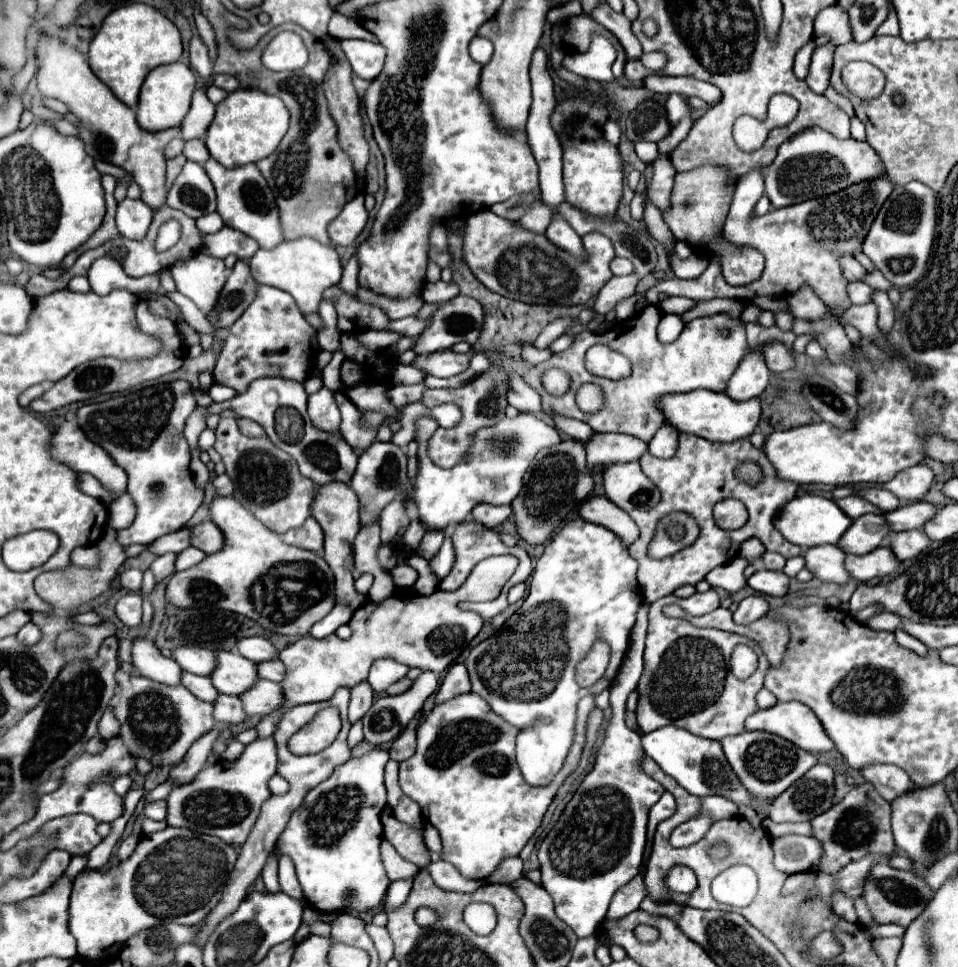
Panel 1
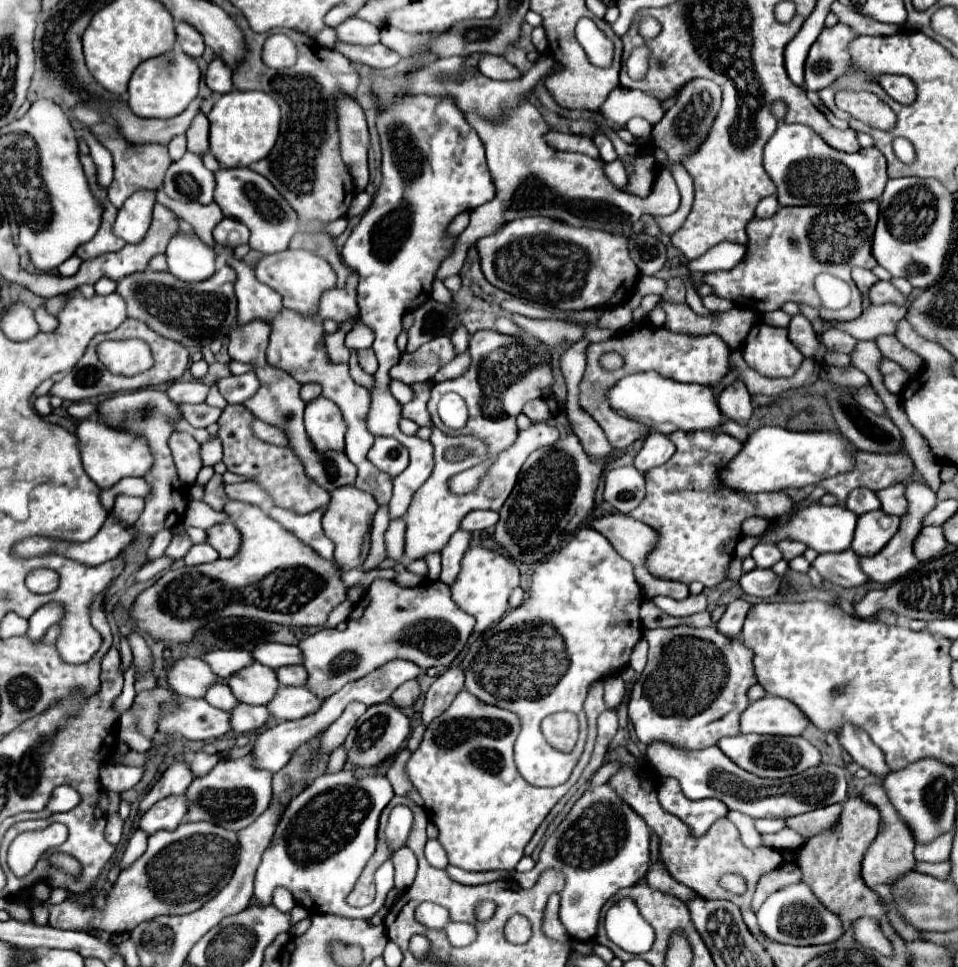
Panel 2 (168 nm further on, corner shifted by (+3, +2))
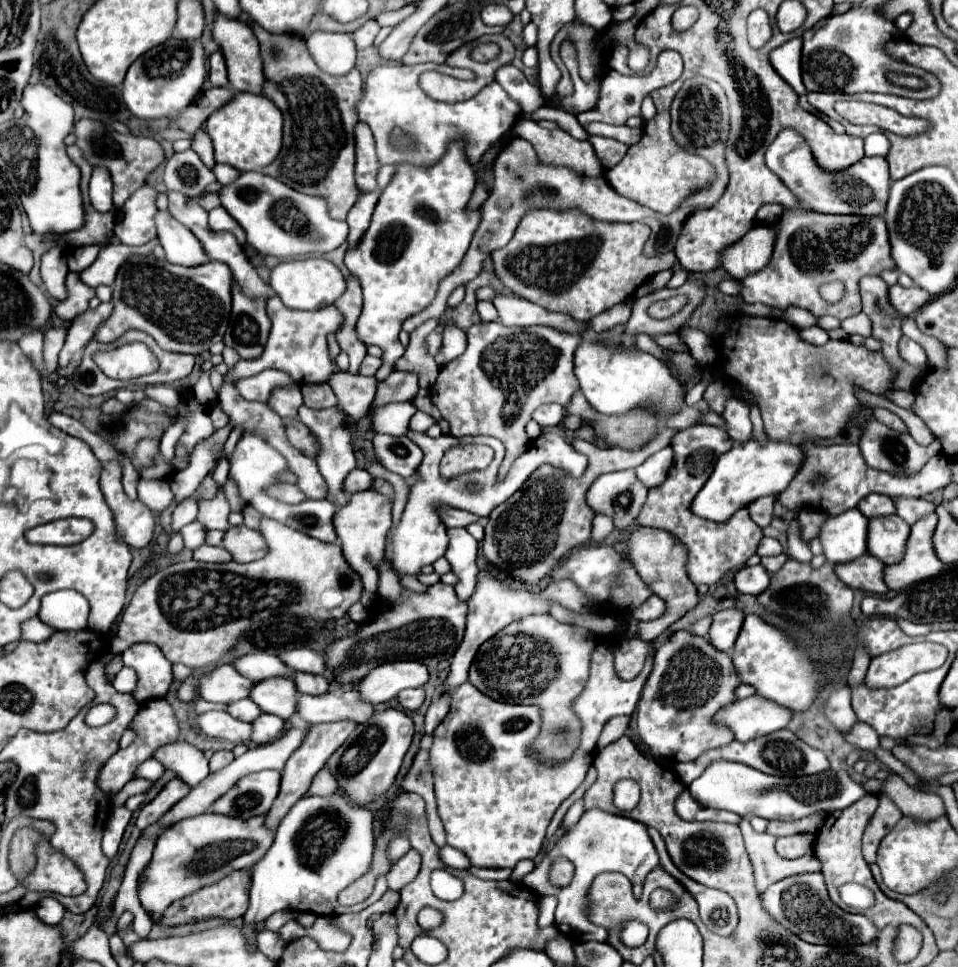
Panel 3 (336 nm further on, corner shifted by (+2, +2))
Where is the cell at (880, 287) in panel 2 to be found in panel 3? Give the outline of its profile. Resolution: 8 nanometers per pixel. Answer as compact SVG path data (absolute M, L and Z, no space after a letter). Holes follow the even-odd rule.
M896 284L896 286L890 288L890 302L904 316L914 314L916 310L920 310L930 300L932 300L932 294L922 290L922 288L918 288L918 286L904 288L904 286Z

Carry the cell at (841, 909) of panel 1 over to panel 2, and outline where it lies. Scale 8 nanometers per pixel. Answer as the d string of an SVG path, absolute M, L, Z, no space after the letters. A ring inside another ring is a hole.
M831 804L825 808L817 808L813 812L787 818L787 826L799 832L807 842L809 838L813 838L813 834L821 834L837 826L837 818L841 818L841 810L843 810L843 804Z

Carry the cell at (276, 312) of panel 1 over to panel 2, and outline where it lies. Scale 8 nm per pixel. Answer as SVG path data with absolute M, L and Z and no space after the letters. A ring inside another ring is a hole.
M221 248L217 252L227 254L227 264L235 268L237 282L235 282L235 294L239 300L239 316L237 324L249 324L251 320L263 320L267 324L273 322L275 314L283 310L281 294L277 294L273 288L257 282L253 268L249 268L245 262L233 258L233 250Z

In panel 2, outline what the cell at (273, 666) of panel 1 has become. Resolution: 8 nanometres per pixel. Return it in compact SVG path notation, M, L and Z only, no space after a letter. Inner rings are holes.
M285 666L285 668L277 668L275 670L277 674L277 680L285 686L303 686L305 680L307 680L307 674L305 674L305 668L303 666Z

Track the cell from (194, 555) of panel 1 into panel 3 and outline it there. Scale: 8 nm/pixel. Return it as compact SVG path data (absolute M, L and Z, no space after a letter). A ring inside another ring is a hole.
M200 546L198 550L194 550L194 560L200 562L230 562L230 552L224 550L222 546Z

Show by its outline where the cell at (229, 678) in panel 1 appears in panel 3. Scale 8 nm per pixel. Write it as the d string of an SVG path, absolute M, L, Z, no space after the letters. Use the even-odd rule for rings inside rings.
M270 678L258 682L250 698L260 706L262 712L274 714L282 720L290 720L296 714L298 708L298 690L294 686L294 680L290 678Z

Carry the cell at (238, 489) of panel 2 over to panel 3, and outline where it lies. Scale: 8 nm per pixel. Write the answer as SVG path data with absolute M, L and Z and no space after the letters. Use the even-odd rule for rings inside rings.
M276 484L274 488L268 490L268 494L272 494L274 498L288 502L288 504L298 504L302 500L306 500L306 496L302 492L298 492L298 488L294 484Z

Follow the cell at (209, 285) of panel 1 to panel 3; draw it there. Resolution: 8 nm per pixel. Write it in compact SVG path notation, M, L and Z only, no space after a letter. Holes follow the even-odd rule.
M160 210L156 214L158 240L166 250L166 260L182 266L200 266L208 262L198 238L186 230L176 218L168 214L168 210Z

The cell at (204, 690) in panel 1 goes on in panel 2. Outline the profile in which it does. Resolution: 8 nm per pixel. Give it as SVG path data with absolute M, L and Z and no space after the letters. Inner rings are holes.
M217 682L217 686L209 686L209 690L205 692L205 700L207 700L211 706L221 708L221 710L225 710L225 712L229 712L233 706L239 704L225 682Z

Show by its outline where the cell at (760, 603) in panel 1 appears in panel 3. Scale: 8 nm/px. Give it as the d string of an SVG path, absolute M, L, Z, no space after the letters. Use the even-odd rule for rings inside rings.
M728 608L728 610L716 612L712 616L712 626L710 626L710 632L708 632L710 644L716 650L730 652L734 642L736 642L738 632L740 632L742 620L744 620L744 614L738 608Z

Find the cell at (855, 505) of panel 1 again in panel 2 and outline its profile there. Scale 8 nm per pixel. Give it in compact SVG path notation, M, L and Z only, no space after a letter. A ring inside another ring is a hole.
M869 488L853 490L847 498L847 504L845 504L845 508L853 510L857 516L861 516L865 512L871 512L871 510L879 510L879 506L881 506L881 502L877 500L875 492L869 490Z

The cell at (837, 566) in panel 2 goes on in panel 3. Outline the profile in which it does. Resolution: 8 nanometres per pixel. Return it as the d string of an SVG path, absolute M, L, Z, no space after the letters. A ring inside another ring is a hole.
M866 554L856 562L836 566L836 574L850 588L872 592L872 594L886 594L888 586L884 582L884 568L886 568L884 562Z

